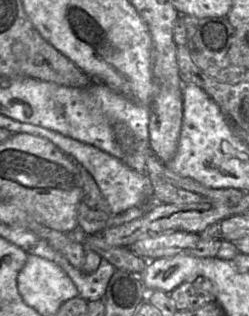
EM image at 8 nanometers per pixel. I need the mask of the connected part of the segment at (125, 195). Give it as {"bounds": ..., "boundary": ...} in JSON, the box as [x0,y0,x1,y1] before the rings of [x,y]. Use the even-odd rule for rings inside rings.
{"bounds":[38,127,154,215],"boundary":[[[38,127],[41,128],[41,137],[51,141],[92,175],[113,215],[121,214],[138,204],[145,204],[148,200],[154,200],[153,187],[149,178],[133,170],[119,158],[92,145],[77,141],[44,127]]]}

